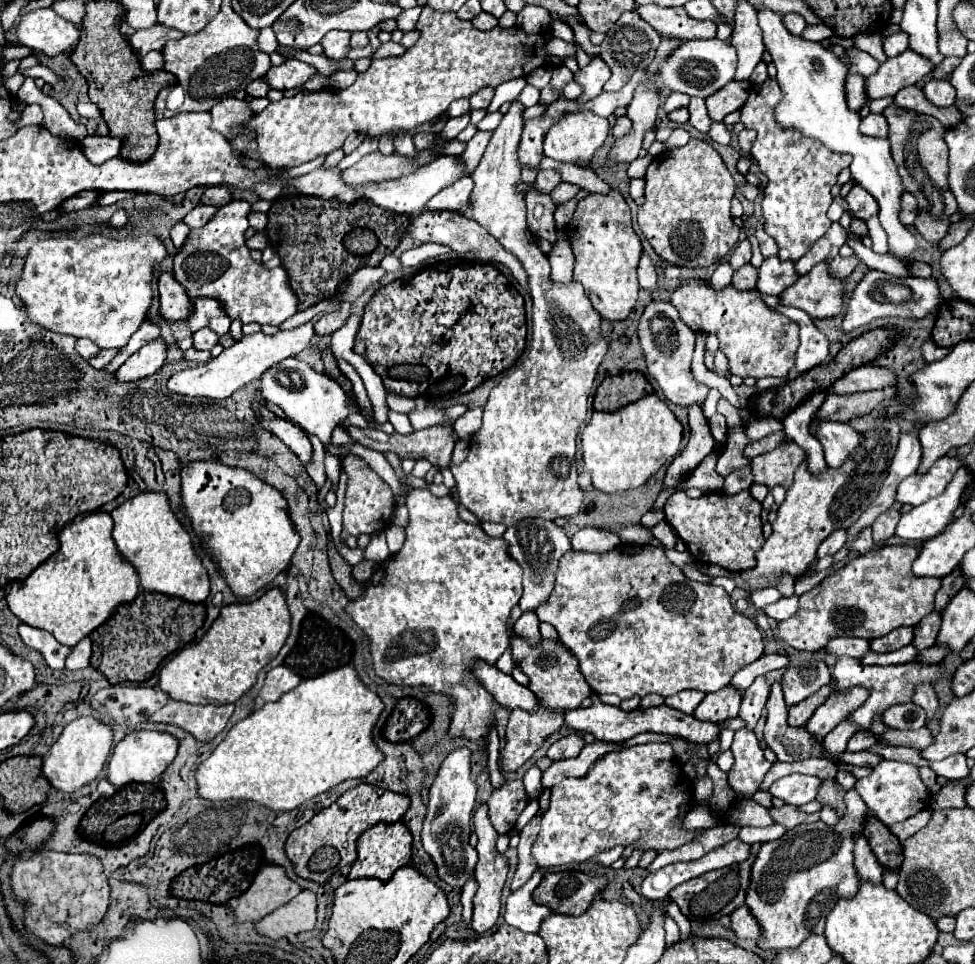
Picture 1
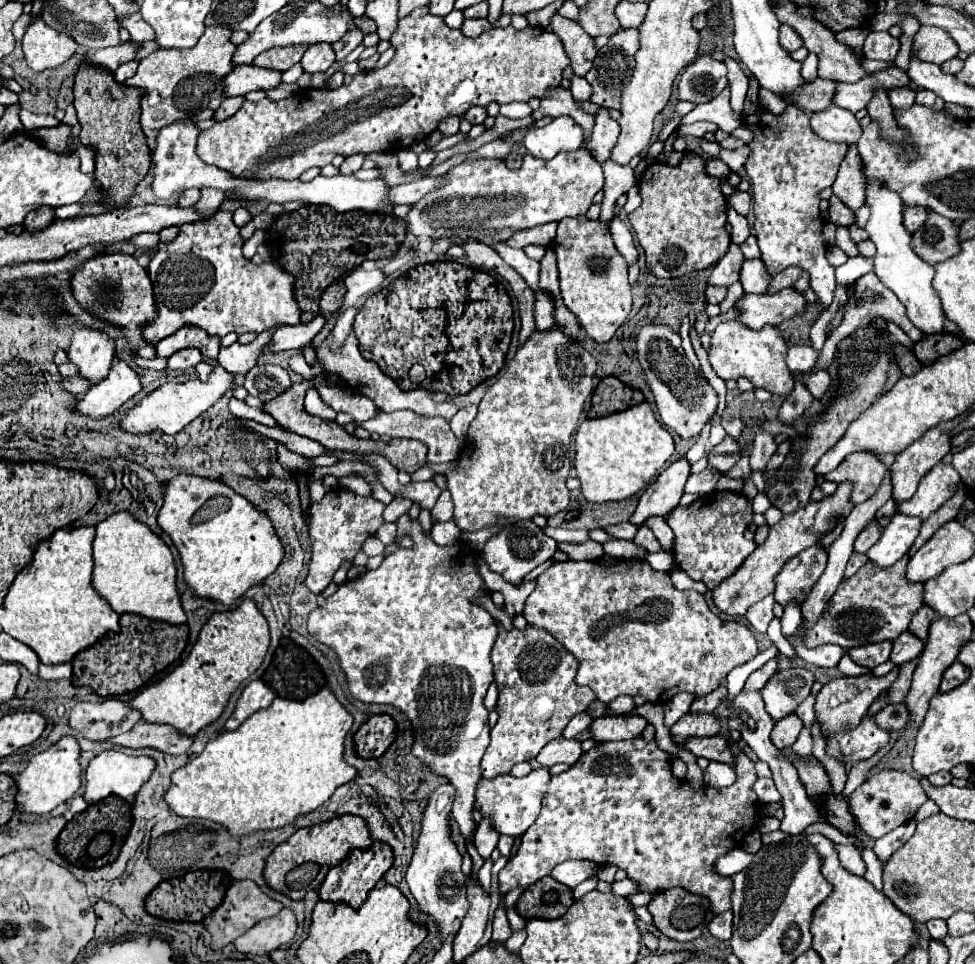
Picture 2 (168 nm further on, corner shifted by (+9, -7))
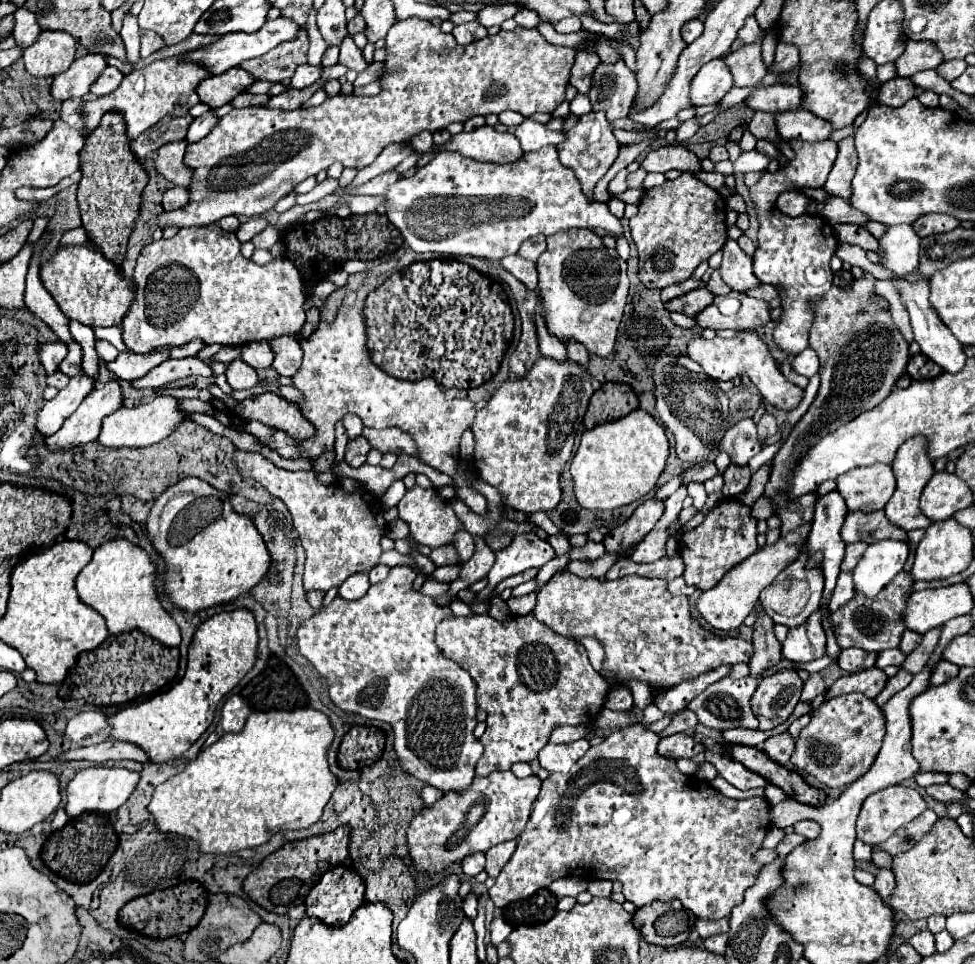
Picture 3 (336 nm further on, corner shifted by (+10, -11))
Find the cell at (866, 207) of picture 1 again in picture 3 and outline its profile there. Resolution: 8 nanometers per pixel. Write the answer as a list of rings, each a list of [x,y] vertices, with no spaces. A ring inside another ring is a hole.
[[[847,137],[847,139],[839,141],[839,155],[837,155],[837,161],[835,161],[823,189],[829,191],[831,195],[837,195],[837,197],[849,201],[851,179],[855,175],[855,169],[857,169],[857,151],[853,145],[853,137]]]

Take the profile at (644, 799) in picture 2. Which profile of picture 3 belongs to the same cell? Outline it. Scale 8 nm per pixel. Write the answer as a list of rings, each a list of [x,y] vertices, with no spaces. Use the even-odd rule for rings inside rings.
[[[629,725],[623,727],[619,731],[613,731],[609,737],[603,739],[603,743],[589,747],[587,755],[581,757],[571,771],[567,773],[551,773],[541,787],[541,793],[537,797],[537,801],[533,803],[531,809],[531,817],[529,823],[525,825],[525,831],[519,835],[519,843],[517,849],[513,853],[513,857],[507,861],[507,865],[501,869],[495,885],[489,889],[489,897],[493,899],[495,907],[503,909],[505,905],[519,901],[519,899],[527,899],[529,895],[533,895],[535,891],[549,887],[553,881],[561,879],[561,877],[583,877],[587,881],[593,879],[609,879],[609,881],[621,881],[623,883],[623,895],[627,901],[635,903],[635,907],[643,907],[651,901],[673,901],[679,899],[683,901],[683,905],[687,909],[691,909],[697,917],[701,919],[723,919],[731,915],[731,909],[739,903],[743,903],[743,893],[747,891],[747,887],[751,887],[755,883],[755,875],[759,873],[761,865],[753,861],[753,853],[757,849],[761,849],[761,841],[769,829],[769,803],[761,797],[753,797],[753,799],[745,799],[745,801],[737,801],[737,799],[729,799],[725,795],[721,795],[719,791],[715,791],[707,781],[699,781],[697,777],[687,777],[683,775],[673,759],[665,759],[663,755],[657,755],[657,743],[659,743],[659,735],[645,729],[643,725]]]

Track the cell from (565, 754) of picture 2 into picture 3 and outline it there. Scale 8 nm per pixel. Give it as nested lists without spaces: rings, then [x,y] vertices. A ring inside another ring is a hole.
[[[581,739],[581,741],[573,741],[573,743],[565,743],[565,745],[553,745],[549,743],[545,749],[541,749],[539,753],[539,763],[543,769],[547,771],[569,771],[589,749],[591,745]]]

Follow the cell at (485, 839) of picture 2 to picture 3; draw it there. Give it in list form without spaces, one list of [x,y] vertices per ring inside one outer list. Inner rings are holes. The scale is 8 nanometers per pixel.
[[[477,851],[477,855],[469,855],[469,857],[465,857],[461,861],[461,865],[463,865],[463,873],[465,875],[475,877],[479,871],[485,869],[485,853],[479,853]]]

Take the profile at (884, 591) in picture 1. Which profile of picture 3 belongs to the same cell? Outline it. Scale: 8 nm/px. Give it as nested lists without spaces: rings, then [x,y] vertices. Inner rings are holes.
[[[899,571],[895,579],[877,593],[877,597],[865,599],[865,595],[855,595],[849,603],[845,603],[841,611],[829,617],[831,631],[839,647],[841,649],[859,647],[859,649],[877,651],[877,653],[883,649],[899,647],[901,635],[905,631],[905,623],[901,623],[901,611],[905,611],[905,601],[909,601],[911,587],[913,587],[913,577],[907,571]]]

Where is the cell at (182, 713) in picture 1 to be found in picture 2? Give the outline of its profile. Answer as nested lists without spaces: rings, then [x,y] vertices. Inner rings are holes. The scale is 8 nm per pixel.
[[[136,723],[128,733],[122,733],[118,737],[108,739],[112,745],[130,747],[130,749],[158,749],[162,753],[184,753],[192,745],[192,737],[178,735],[178,731],[172,731],[170,725],[156,725],[156,723]]]

